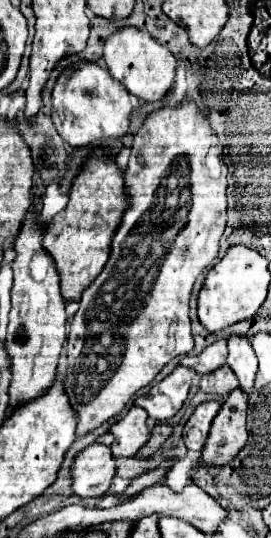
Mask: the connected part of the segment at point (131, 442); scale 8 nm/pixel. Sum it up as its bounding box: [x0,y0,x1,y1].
[97,407,147,457]

